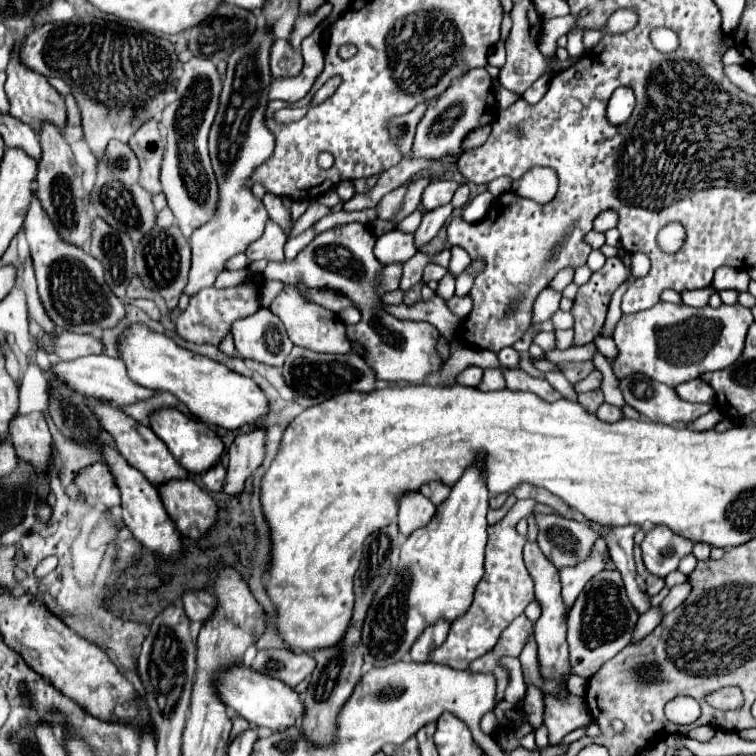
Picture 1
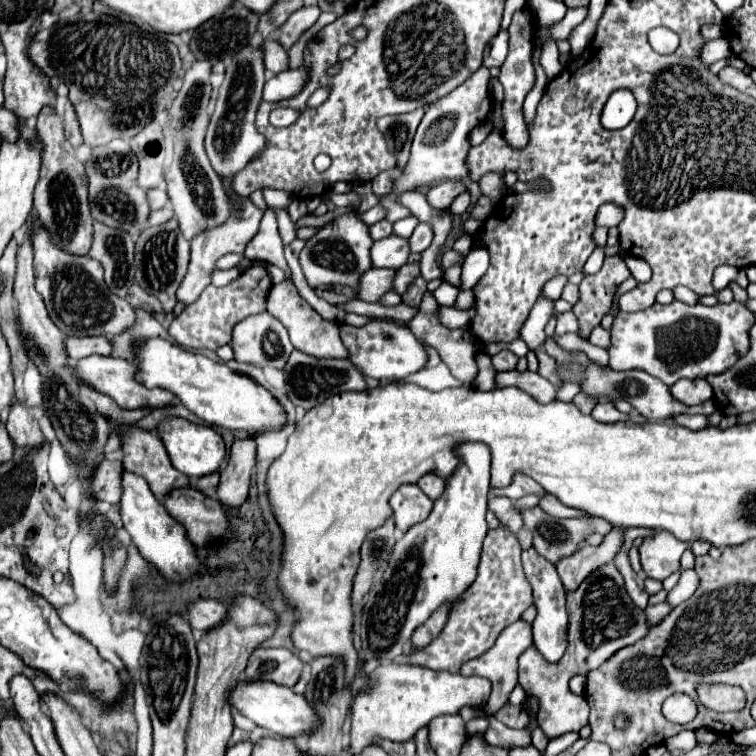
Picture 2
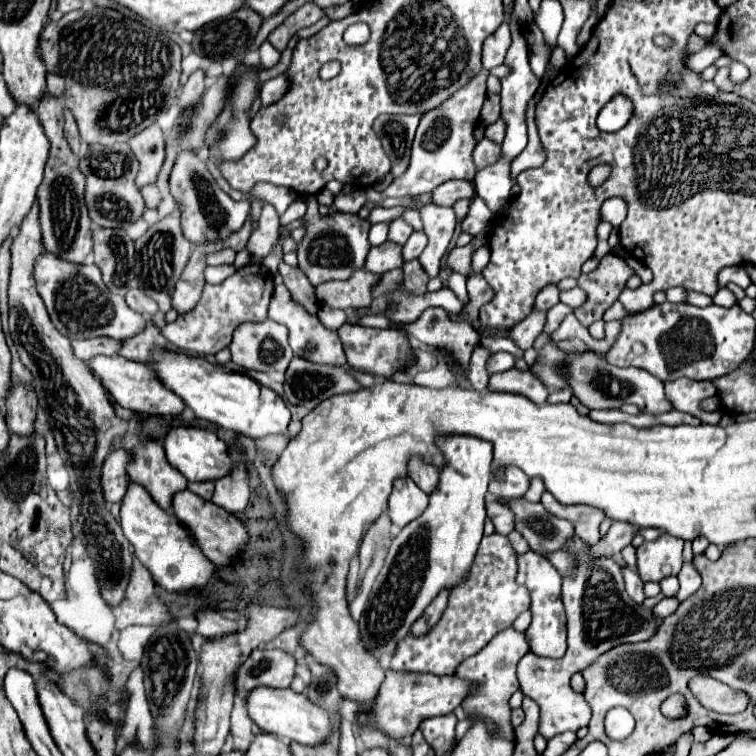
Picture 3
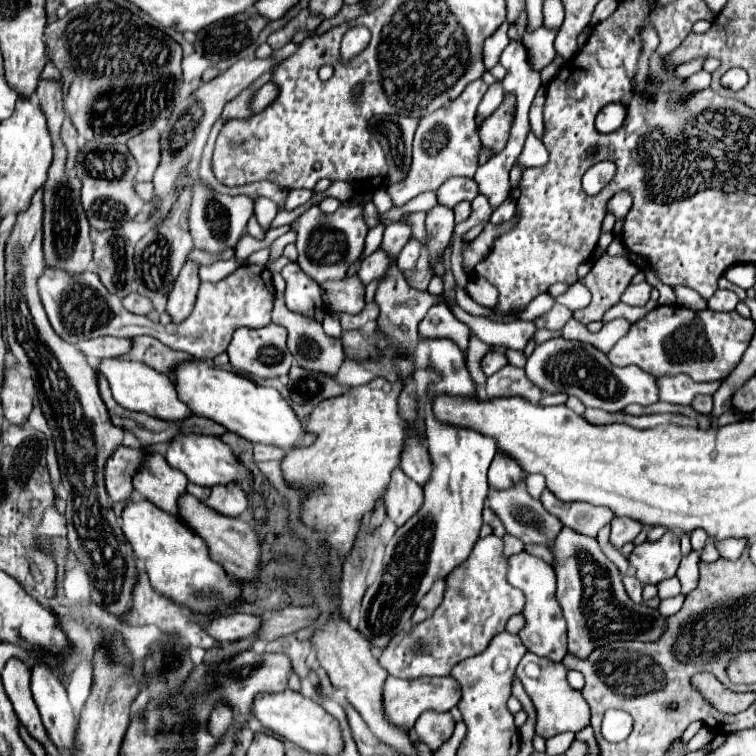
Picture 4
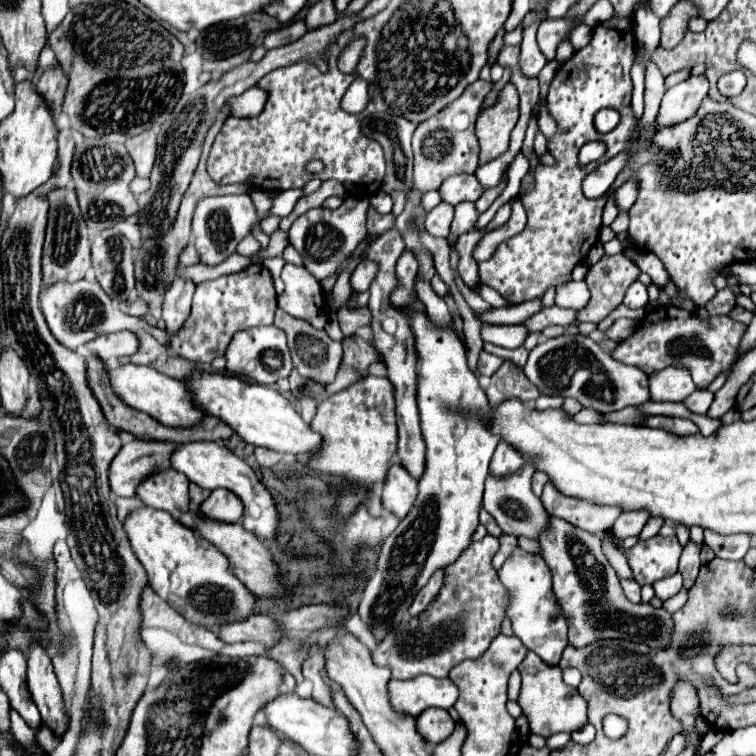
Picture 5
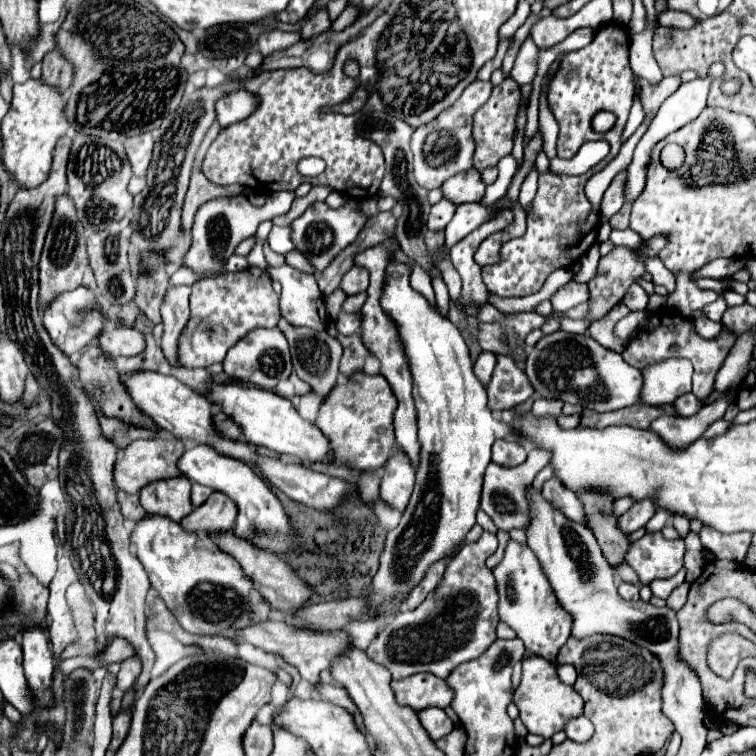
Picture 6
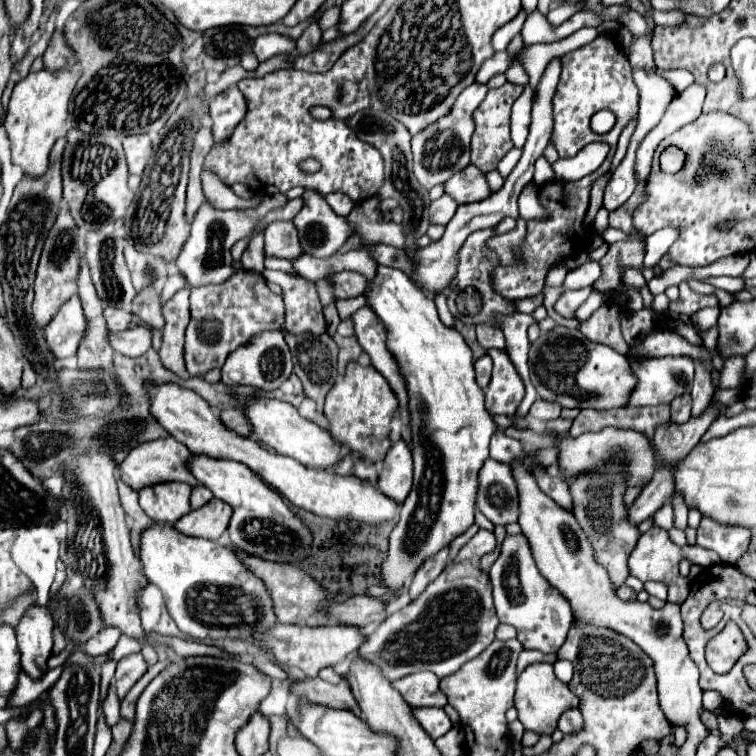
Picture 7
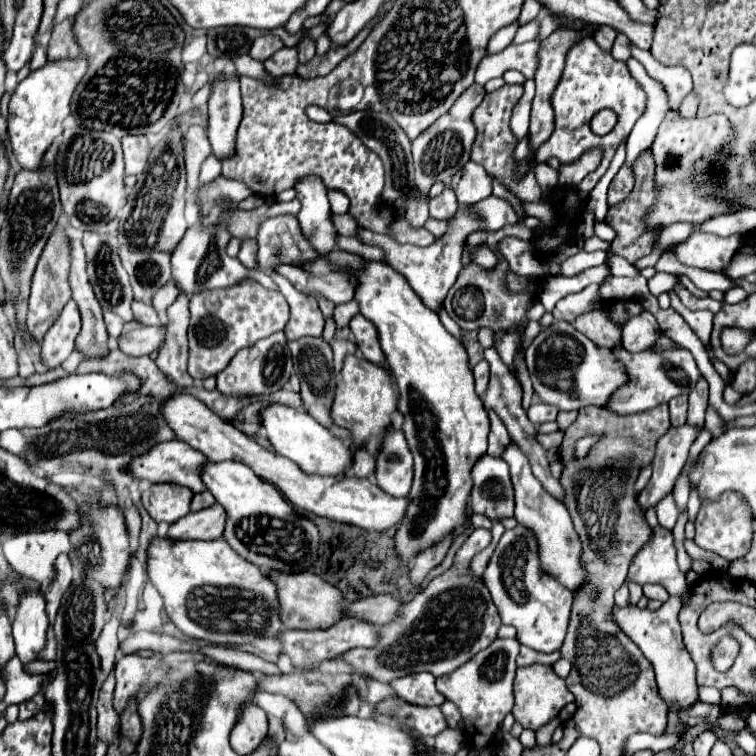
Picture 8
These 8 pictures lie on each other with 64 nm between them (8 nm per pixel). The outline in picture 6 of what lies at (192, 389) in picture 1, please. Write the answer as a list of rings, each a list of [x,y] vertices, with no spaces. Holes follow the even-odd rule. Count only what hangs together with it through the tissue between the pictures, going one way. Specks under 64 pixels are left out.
[[[234,382],[230,384],[214,384],[210,388],[212,402],[222,408],[230,418],[234,418],[236,424],[240,424],[244,438],[254,444],[254,446],[266,446],[278,454],[290,454],[300,460],[308,462],[324,462],[326,458],[332,456],[330,442],[328,438],[316,428],[316,424],[304,420],[298,410],[292,406],[290,400],[268,392],[260,388],[242,388]]]

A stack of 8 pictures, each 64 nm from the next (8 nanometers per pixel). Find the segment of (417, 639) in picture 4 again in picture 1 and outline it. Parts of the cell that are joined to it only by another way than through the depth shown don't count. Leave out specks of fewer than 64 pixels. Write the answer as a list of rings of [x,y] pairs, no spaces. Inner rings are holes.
[[[516,500],[516,504],[498,524],[488,526],[484,576],[474,590],[474,602],[468,608],[466,616],[458,616],[452,622],[444,644],[440,648],[434,648],[432,656],[428,656],[430,662],[444,664],[454,670],[466,670],[472,660],[484,656],[496,646],[504,628],[514,618],[518,618],[524,612],[524,608],[534,600],[534,584],[522,562],[522,548],[526,544],[526,538],[520,536],[514,528],[520,518],[530,516],[534,506],[536,506],[534,500]]]

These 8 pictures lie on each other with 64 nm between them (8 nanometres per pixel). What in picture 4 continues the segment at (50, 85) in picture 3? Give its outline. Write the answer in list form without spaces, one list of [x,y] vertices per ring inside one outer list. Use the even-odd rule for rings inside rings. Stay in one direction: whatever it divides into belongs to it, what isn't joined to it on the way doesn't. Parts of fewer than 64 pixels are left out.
[[[46,50],[46,65],[40,75],[41,79],[53,79],[61,81],[60,71],[56,68],[56,66],[50,60],[49,50]]]

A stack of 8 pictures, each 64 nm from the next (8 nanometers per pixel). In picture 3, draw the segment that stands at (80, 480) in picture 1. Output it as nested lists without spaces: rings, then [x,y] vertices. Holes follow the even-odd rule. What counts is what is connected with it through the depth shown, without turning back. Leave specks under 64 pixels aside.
[[[116,448],[108,454],[102,468],[102,490],[108,502],[122,502],[130,484],[126,474],[130,460],[132,460],[132,454],[124,448]]]

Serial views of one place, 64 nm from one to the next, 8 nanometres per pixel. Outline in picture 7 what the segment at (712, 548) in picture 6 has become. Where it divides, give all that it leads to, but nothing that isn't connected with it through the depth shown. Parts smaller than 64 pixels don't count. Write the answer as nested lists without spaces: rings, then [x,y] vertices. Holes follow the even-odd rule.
[[[704,516],[698,528],[696,544],[715,551],[721,562],[734,564],[748,550],[750,536],[750,528],[736,528],[736,524],[716,524],[716,520],[708,520],[708,516]]]

